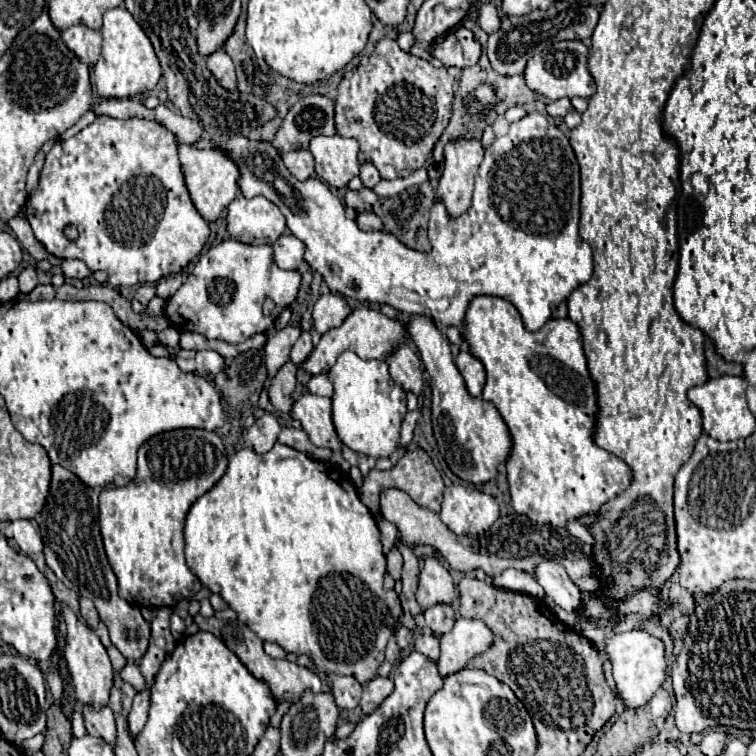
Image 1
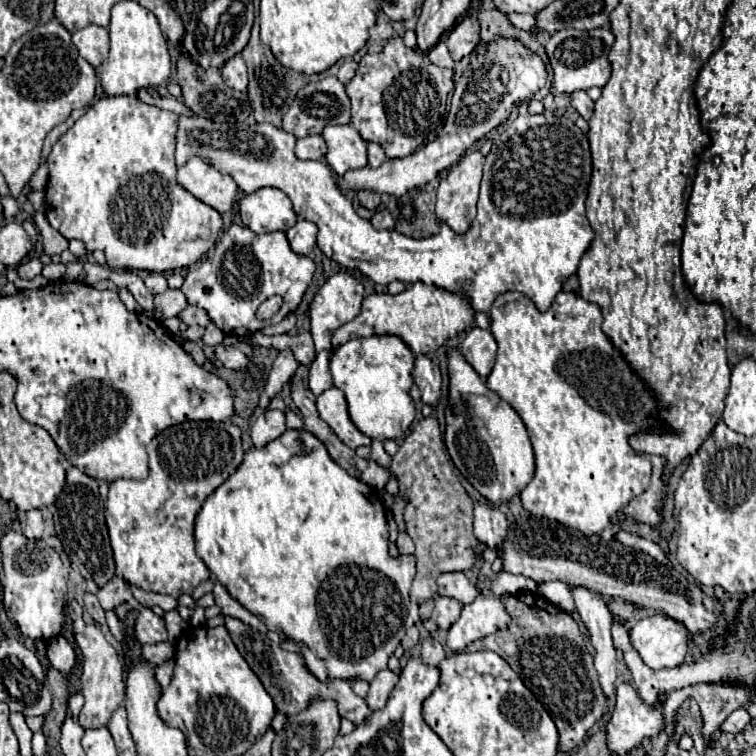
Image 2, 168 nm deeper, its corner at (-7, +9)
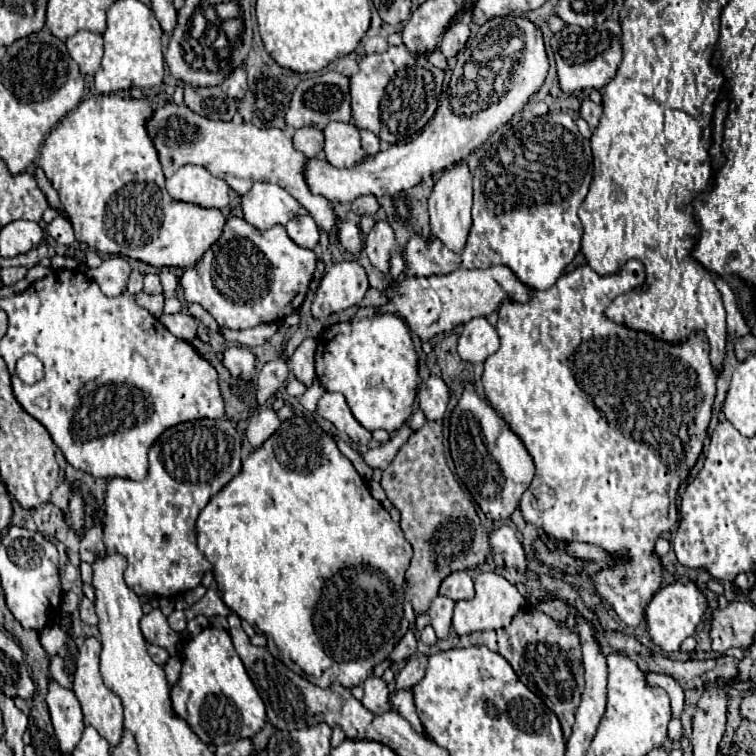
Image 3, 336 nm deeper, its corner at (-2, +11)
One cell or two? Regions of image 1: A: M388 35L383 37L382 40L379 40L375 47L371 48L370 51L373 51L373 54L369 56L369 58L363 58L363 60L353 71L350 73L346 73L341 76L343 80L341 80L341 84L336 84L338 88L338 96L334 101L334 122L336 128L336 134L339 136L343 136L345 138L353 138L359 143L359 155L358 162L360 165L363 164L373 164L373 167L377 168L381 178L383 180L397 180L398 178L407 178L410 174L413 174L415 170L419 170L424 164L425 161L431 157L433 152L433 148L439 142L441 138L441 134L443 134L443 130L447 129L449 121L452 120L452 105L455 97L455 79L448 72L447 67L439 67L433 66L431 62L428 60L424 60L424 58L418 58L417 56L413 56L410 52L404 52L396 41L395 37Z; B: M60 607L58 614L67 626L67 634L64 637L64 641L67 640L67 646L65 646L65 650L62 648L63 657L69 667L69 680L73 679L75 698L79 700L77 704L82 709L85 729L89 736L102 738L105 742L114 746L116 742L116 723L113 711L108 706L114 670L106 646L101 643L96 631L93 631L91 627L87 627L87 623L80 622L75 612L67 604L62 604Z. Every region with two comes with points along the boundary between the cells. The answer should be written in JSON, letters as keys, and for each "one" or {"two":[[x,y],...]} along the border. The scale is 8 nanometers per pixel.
{"A":"one","B":{"two":[[107,705],[95,707],[92,704],[83,703],[80,706]]}}

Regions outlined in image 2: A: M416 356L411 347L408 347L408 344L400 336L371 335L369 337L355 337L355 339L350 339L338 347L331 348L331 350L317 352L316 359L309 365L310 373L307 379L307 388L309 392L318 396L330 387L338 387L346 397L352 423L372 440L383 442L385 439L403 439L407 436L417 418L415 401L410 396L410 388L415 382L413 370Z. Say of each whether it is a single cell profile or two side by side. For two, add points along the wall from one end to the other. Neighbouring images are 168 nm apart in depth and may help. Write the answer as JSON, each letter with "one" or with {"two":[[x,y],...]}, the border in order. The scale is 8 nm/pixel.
{"A":{"two":[[331,350],[328,370],[333,385]]}}

